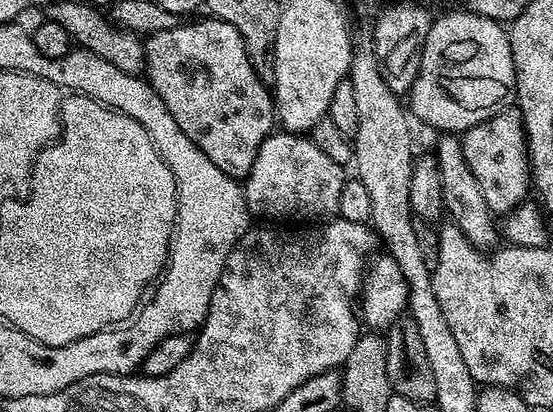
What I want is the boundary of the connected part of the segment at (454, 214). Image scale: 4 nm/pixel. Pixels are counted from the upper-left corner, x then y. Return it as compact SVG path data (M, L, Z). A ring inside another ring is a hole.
M443 132L435 142L433 157L437 160L437 168L441 172L441 188L443 189L443 208L450 221L469 240L469 244L480 248L495 248L500 245L501 234L497 229L496 215L491 213L489 204L485 204L485 195L481 192L481 184L477 184L477 176L469 169L465 161L462 141L454 133ZM491 246L491 247L487 247Z

